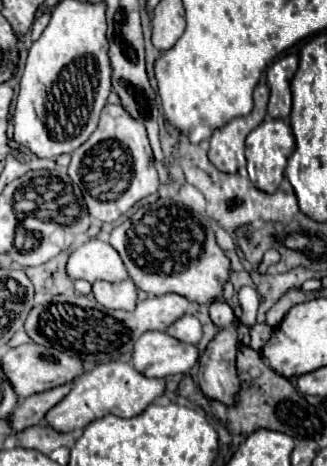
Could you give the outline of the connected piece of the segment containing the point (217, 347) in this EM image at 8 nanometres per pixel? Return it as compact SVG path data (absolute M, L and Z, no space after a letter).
M217 300L209 306L209 314L211 320L215 324L221 326L221 332L209 342L207 350L203 352L201 360L199 360L199 376L197 376L197 384L201 388L201 392L209 398L209 400L219 400L225 406L235 406L237 398L239 398L239 376L237 376L237 366L235 366L235 354L239 350L239 340L237 340L237 330L233 326L233 310L229 308L227 302Z

